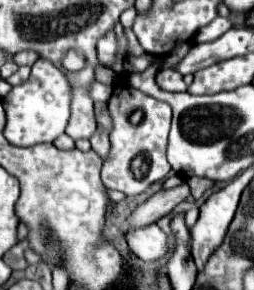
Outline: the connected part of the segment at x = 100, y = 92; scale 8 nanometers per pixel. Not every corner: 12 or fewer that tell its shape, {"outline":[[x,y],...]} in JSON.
{"outline":[[94,83],[90,95],[94,101],[108,101],[112,87]]}

